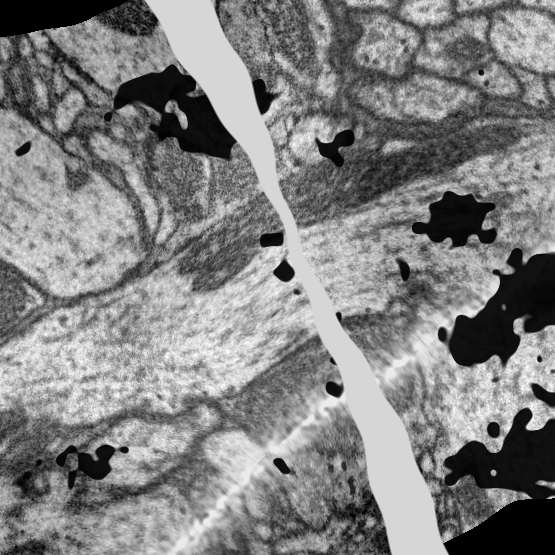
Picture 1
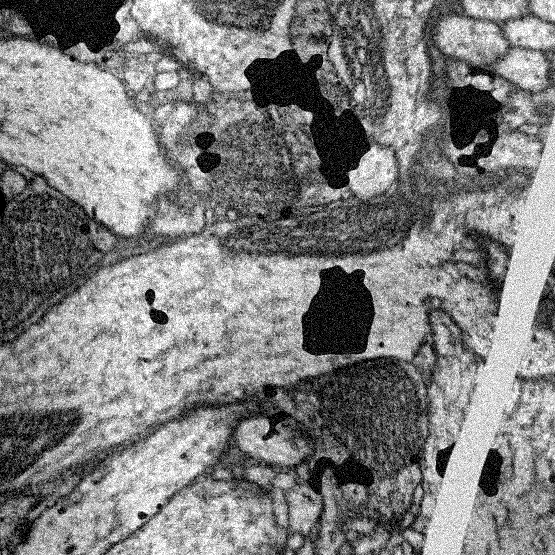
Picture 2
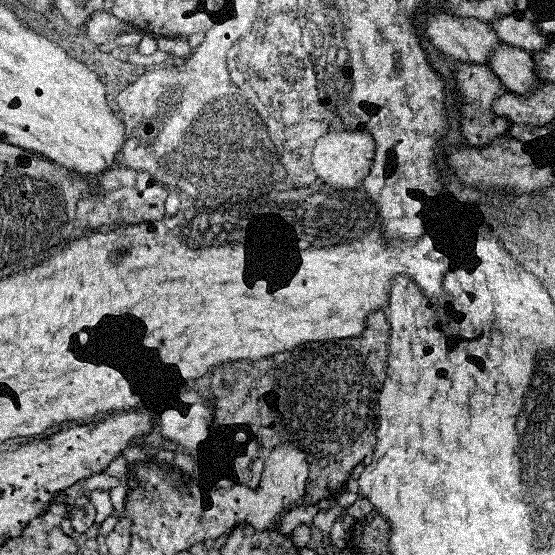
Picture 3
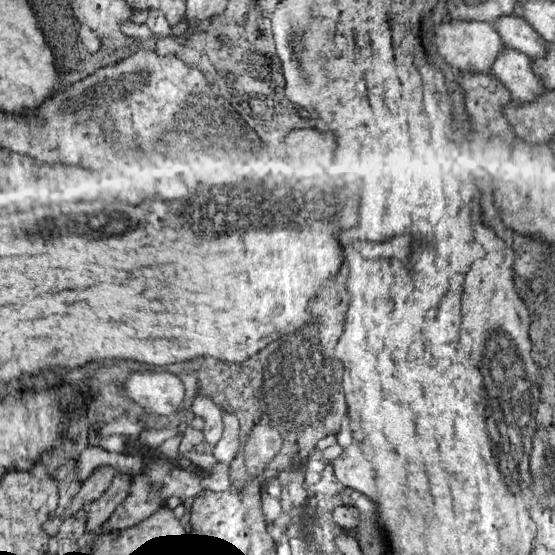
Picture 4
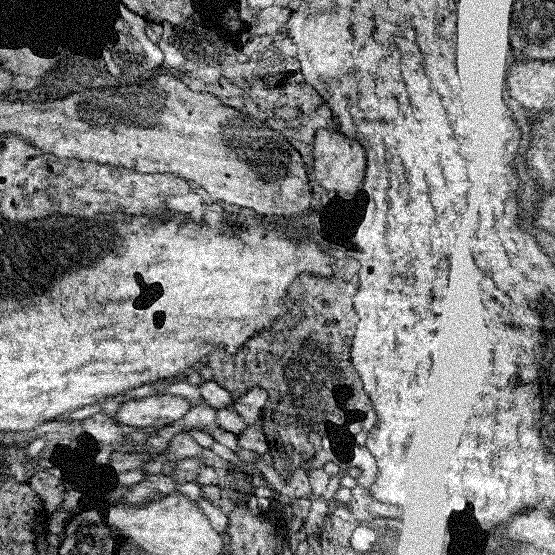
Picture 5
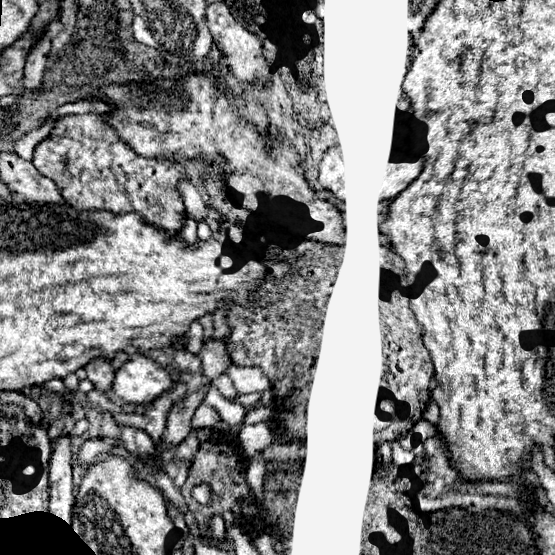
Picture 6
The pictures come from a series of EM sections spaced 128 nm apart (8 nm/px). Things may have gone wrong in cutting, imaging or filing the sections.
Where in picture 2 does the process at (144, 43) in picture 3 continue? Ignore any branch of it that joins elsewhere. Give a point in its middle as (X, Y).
(164, 81)

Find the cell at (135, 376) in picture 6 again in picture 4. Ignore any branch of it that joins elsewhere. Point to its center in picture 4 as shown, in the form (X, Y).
(160, 393)

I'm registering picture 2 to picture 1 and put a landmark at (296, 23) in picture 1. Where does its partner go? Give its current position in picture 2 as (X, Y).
(374, 52)

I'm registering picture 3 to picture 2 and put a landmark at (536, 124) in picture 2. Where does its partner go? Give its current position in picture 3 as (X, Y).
(511, 123)

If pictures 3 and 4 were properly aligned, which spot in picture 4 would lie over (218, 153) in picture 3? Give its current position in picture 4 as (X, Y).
(191, 142)

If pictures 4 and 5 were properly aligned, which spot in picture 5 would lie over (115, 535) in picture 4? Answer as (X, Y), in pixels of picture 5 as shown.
(137, 539)

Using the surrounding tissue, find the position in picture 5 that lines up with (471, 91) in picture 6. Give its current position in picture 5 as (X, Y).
(378, 71)

